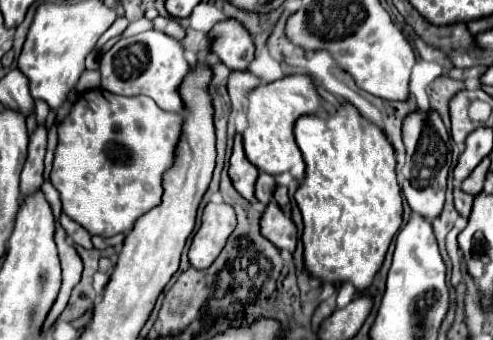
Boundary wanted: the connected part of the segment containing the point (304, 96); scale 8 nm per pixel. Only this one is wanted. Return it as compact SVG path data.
M286 76L254 88L248 98L248 126L242 134L246 158L262 172L274 176L290 172L296 180L300 180L304 176L304 160L294 142L294 122L298 116L314 114L318 110L318 92L308 76Z

